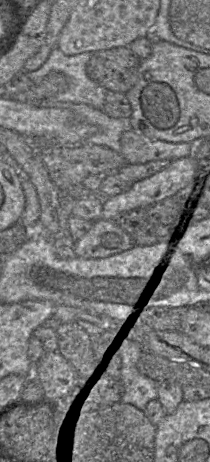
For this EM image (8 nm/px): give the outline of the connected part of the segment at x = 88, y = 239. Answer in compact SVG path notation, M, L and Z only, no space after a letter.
M98 218L82 237L74 240L74 254L85 259L105 258L135 245L130 234L120 229L114 220Z

